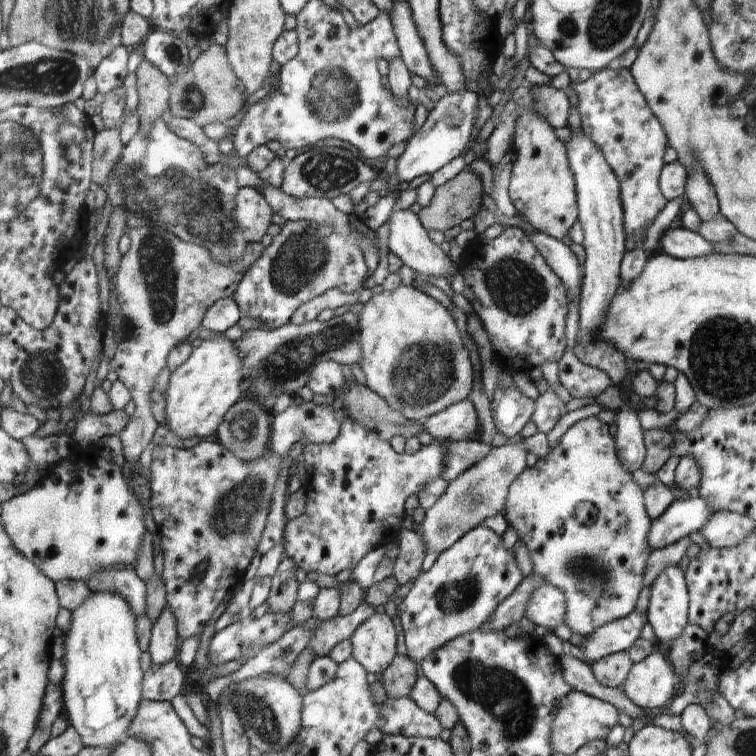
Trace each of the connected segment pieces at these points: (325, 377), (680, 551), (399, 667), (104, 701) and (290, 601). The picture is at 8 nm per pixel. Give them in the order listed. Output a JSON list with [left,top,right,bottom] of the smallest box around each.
[[307,360,344,401],[642,536,690,586],[382,655,416,698],[62,592,147,746],[265,556,301,613]]

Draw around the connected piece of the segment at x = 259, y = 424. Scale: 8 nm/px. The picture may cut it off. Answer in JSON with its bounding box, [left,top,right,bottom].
[215,400,272,462]

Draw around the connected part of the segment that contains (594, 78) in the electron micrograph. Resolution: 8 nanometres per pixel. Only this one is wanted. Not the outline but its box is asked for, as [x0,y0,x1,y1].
[571,68,667,244]

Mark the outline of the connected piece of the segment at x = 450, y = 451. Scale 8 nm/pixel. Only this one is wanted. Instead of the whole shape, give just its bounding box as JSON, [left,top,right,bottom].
[442,439,492,482]

